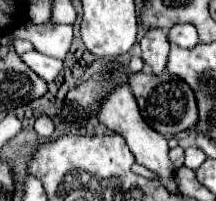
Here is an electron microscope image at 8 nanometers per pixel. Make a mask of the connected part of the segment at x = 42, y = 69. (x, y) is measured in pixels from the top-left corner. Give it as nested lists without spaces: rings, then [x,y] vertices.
[[[31,50],[27,54],[21,56],[23,62],[27,62],[27,66],[37,74],[41,76],[47,84],[53,82],[61,72],[63,72],[63,62],[57,60],[57,58],[51,58],[51,56],[45,56],[45,54],[39,54],[37,50]]]

